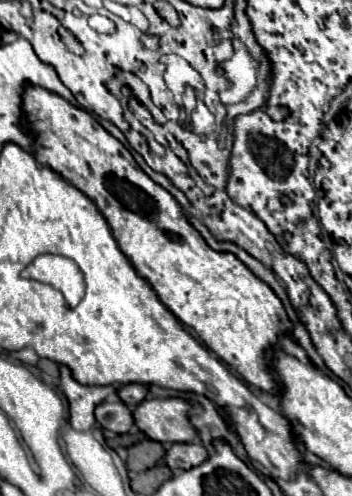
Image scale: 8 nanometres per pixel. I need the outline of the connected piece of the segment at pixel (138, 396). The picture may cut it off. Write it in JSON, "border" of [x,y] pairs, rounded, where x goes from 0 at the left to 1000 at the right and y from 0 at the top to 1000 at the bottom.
{"border":[[[358,774],[335,786],[335,798],[341,806],[364,819],[364,823],[381,823],[386,815],[398,815],[409,802],[415,802],[420,786],[403,778],[403,774]]]}

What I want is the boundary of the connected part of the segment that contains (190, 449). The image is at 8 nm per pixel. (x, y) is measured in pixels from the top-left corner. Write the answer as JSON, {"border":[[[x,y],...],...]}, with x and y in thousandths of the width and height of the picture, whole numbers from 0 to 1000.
{"border":[[[489,895],[472,903],[472,935],[483,948],[540,948],[585,927],[574,895]]]}

